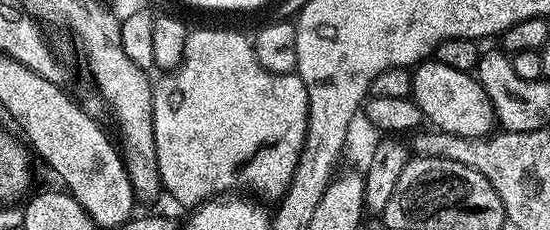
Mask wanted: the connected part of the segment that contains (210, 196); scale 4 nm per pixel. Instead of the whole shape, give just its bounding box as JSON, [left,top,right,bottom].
[154,29,308,208]

